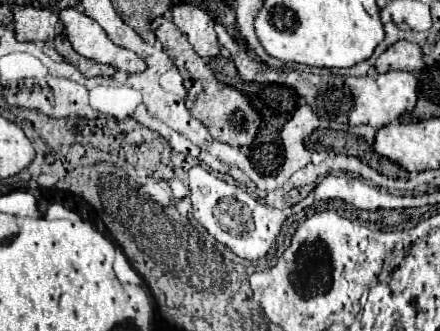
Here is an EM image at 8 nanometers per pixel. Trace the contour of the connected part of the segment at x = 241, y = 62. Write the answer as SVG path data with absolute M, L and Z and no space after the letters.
M217 24L215 32L219 36L219 44L225 46L231 52L231 56L235 60L235 66L237 66L237 70L239 70L239 74L241 74L243 80L247 80L247 82L283 82L283 78L287 76L283 70L271 70L263 62L257 62L257 60L249 58L247 52L245 52L245 48L239 46L227 34L227 30L223 28L223 24Z

